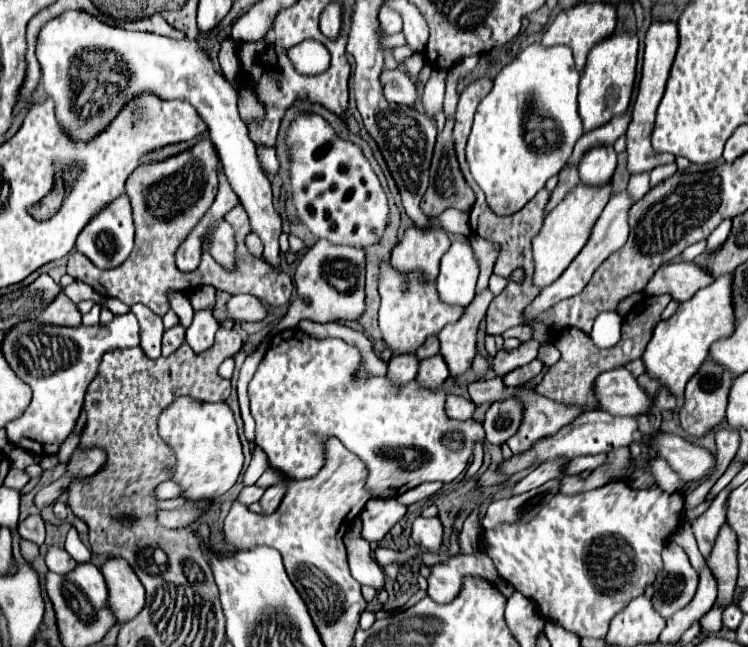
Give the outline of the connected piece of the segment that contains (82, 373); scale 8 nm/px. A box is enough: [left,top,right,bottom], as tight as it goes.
[1,314,139,456]

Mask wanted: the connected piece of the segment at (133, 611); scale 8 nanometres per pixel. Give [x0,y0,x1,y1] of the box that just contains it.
[101,558,145,624]

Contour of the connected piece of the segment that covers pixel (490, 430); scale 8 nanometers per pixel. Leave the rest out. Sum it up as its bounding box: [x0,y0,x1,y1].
[485,398,523,444]

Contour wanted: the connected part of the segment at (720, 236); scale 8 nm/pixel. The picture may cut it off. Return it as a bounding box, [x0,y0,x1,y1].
[707,218,731,250]

